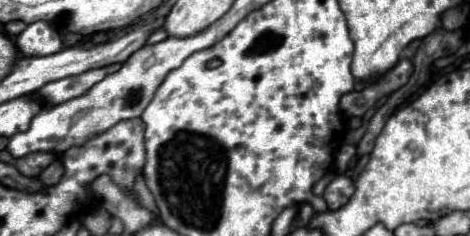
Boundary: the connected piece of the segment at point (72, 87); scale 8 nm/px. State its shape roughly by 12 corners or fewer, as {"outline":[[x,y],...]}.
{"outline":[[120,64],[48,82],[32,96],[58,104],[84,94]]}

